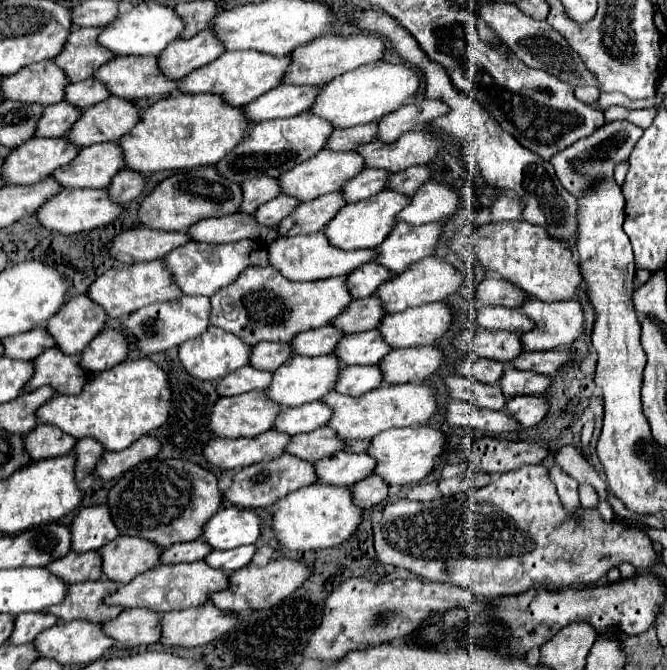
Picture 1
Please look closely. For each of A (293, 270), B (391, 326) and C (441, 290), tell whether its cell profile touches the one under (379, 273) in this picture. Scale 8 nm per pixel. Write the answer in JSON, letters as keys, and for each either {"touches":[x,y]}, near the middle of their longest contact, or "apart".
{"A":{"touches":[357,266]},"B":"apart","C":{"touches":[380,284]}}

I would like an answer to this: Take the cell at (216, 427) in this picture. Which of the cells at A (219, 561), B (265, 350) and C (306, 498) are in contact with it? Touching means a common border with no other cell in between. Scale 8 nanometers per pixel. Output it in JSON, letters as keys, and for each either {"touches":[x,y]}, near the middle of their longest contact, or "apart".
{"A":"apart","B":"apart","C":"apart"}

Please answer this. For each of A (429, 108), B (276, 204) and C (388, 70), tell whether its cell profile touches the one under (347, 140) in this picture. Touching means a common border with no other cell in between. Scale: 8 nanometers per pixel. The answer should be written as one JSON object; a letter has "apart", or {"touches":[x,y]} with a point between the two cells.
{"A":{"touches":[376,130]},"B":"apart","C":{"touches":[355,125]}}

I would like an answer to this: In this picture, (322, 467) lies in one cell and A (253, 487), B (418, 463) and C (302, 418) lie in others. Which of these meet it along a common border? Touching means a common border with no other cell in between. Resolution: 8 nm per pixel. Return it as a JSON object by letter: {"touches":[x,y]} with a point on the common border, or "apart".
{"A":{"touches":[314,472]},"B":{"touches":[372,461]},"C":"apart"}

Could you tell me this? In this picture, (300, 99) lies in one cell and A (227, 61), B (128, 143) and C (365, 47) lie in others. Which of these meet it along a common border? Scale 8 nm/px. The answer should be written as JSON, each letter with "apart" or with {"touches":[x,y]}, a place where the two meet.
{"A":{"touches":[259,95]},"B":{"touches":[244,116]},"C":{"touches":[299,85]}}

